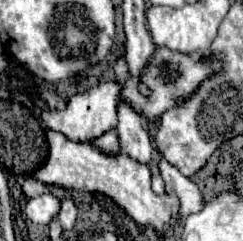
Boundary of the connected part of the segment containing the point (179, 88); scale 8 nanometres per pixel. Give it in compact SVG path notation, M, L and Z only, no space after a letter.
M156 48L156 52L152 54L146 70L144 70L144 82L150 86L152 94L144 96L138 92L138 82L134 82L134 78L130 78L130 82L126 82L126 90L130 90L130 86L134 86L134 94L138 94L138 102L134 102L134 108L138 112L142 112L148 120L156 120L158 116L162 116L162 112L166 112L170 106L178 104L182 98L190 96L198 84L208 78L210 74L214 74L220 68L218 60L212 62L202 62L196 56L190 54L174 54L172 50L166 48Z

